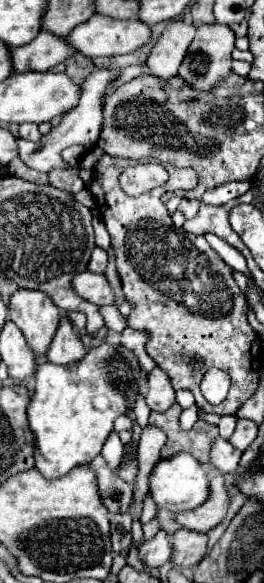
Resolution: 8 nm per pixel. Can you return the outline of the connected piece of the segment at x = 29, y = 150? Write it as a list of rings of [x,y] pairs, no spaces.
[[[101,69],[101,71],[95,71],[93,75],[89,75],[85,81],[83,81],[83,89],[81,89],[81,99],[79,99],[79,105],[75,109],[71,109],[69,113],[65,113],[63,121],[53,127],[47,135],[41,137],[41,141],[37,143],[31,143],[31,141],[25,141],[25,139],[19,139],[17,145],[19,145],[19,155],[21,155],[21,161],[27,163],[27,167],[35,169],[35,171],[49,171],[53,167],[65,167],[63,159],[61,159],[61,151],[69,145],[91,145],[97,141],[99,137],[99,131],[101,131],[101,123],[103,123],[103,117],[101,117],[101,105],[103,105],[103,95],[107,91],[107,85],[117,77],[117,71],[109,71],[109,69]]]

